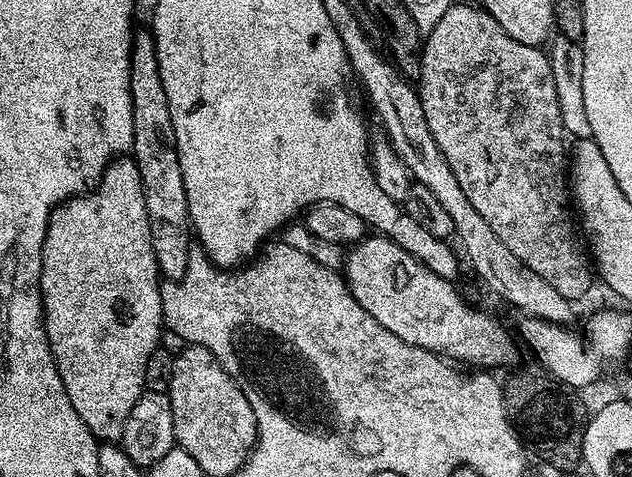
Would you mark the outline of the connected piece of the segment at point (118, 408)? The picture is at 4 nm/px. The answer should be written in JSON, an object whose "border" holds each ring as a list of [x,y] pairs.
{"border":[[[120,156],[108,166],[103,173],[103,179],[94,190],[82,196],[72,196],[55,207],[45,232],[39,285],[43,301],[43,323],[47,329],[49,348],[53,352],[57,372],[61,376],[61,384],[65,384],[65,392],[69,392],[69,404],[77,408],[77,416],[81,416],[85,428],[89,428],[89,432],[100,443],[115,444],[122,439],[125,420],[129,420],[129,412],[133,412],[133,404],[137,404],[137,400],[145,393],[145,364],[149,364],[149,356],[153,356],[153,352],[160,349],[159,337],[164,330],[160,285],[161,275],[153,252],[149,212],[145,212],[145,188],[141,188],[141,172],[137,172],[134,157]]]}

